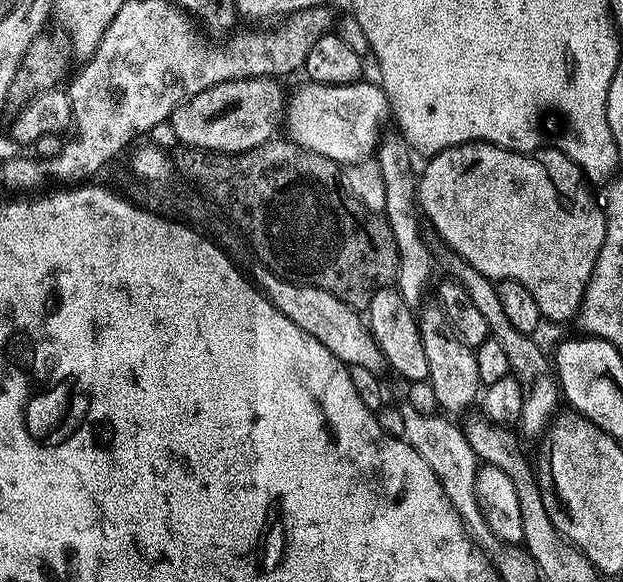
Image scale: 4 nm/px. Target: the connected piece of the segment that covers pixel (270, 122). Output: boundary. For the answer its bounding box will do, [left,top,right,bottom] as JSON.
[170,78,285,152]

